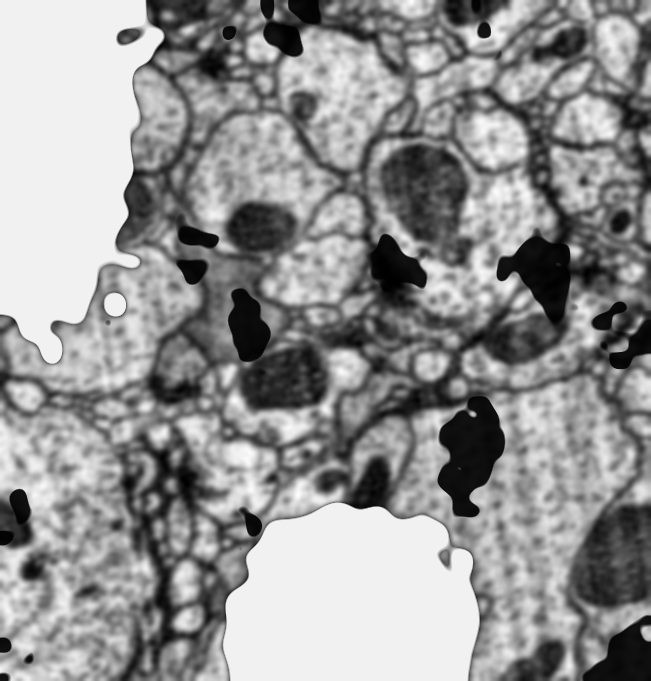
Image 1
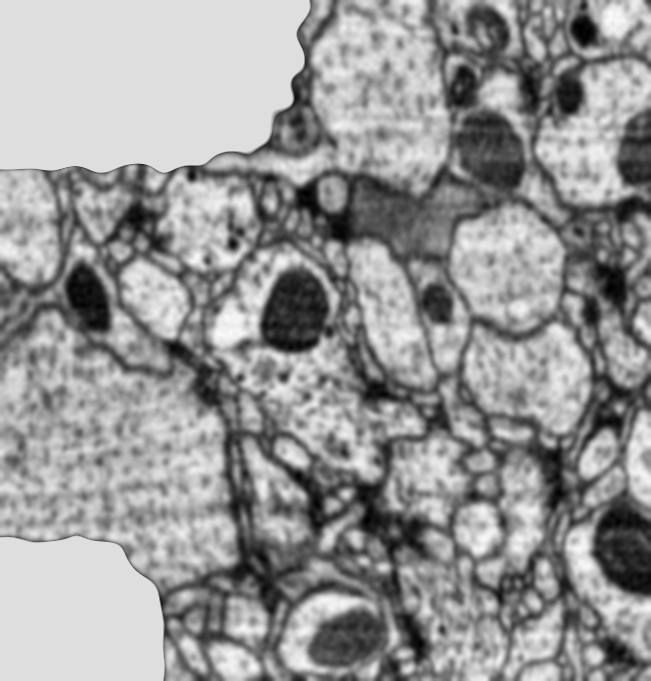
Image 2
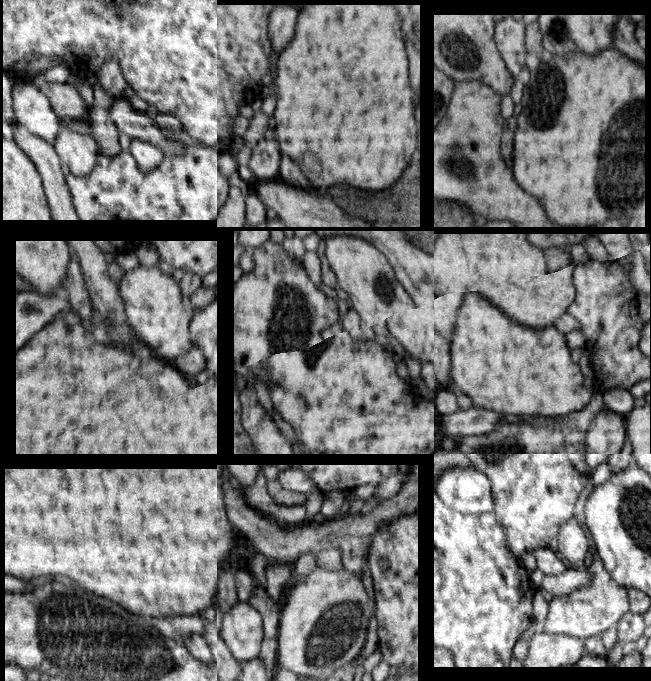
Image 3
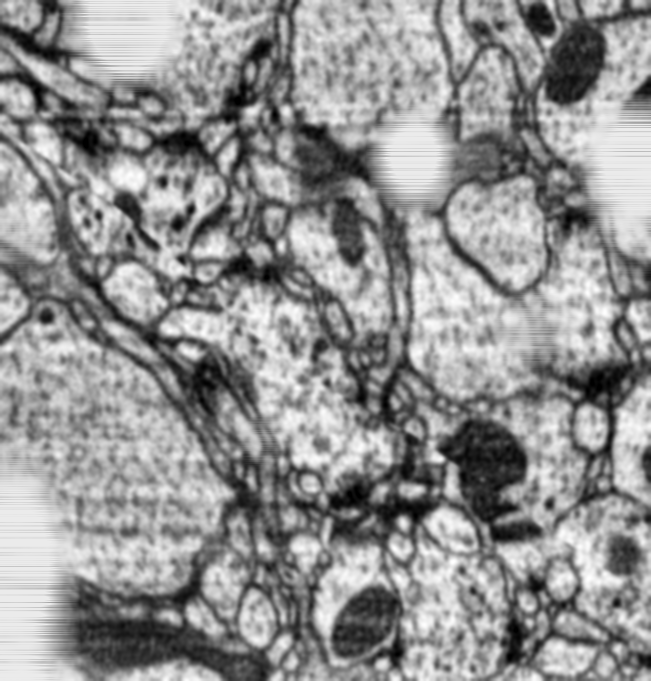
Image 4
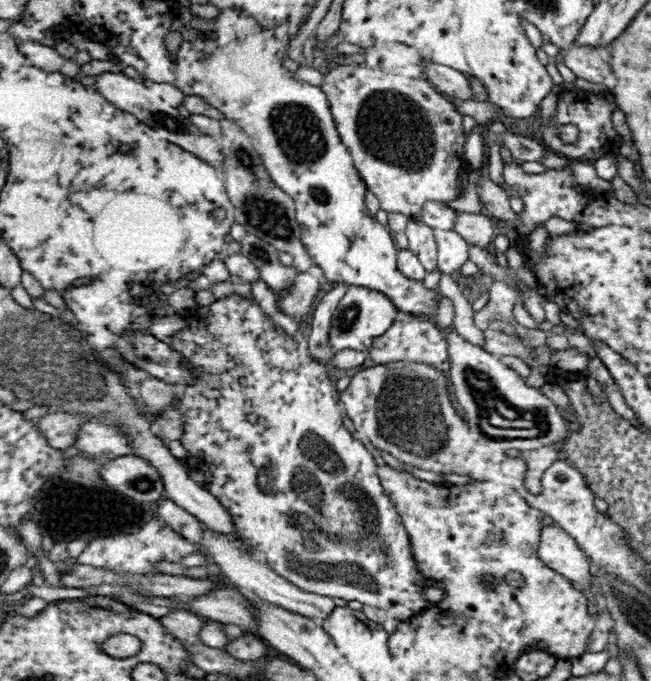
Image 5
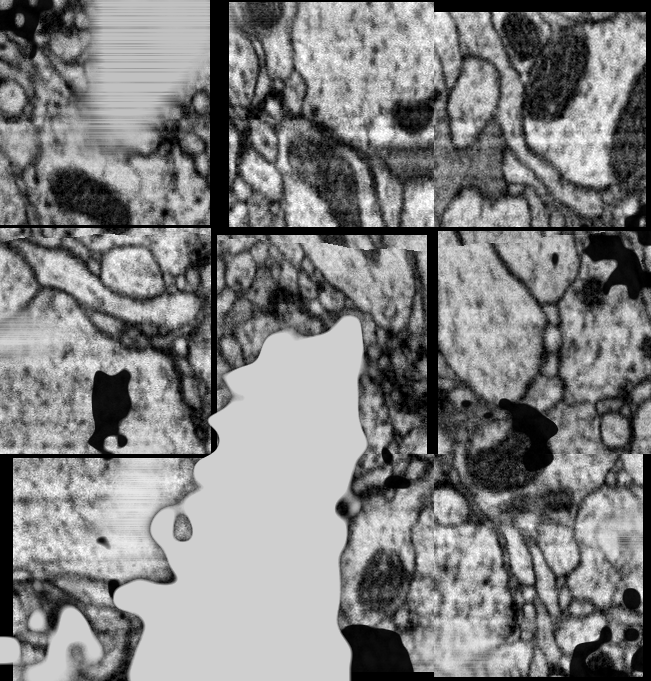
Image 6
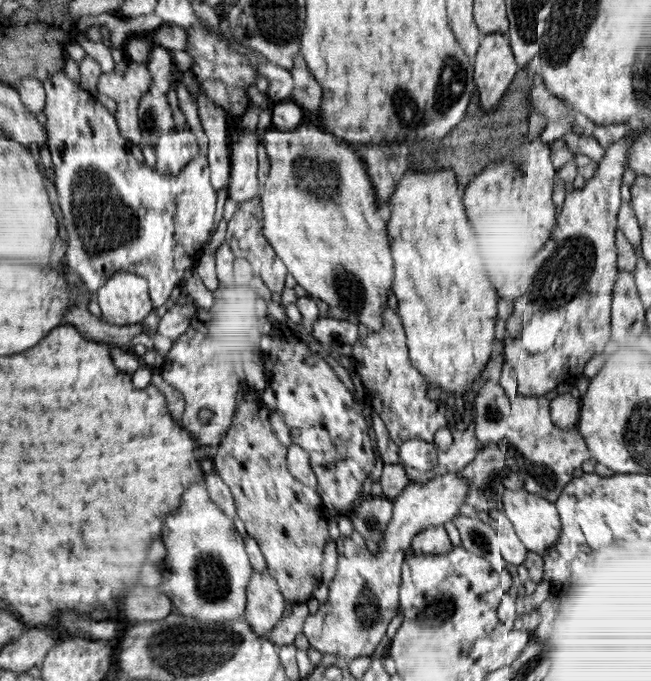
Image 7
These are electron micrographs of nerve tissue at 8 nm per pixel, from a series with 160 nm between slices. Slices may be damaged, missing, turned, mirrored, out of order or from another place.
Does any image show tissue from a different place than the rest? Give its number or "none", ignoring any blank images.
5

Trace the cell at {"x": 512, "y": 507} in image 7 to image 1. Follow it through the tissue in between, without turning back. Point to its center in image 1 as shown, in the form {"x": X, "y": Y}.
{"x": 566, "y": 42}

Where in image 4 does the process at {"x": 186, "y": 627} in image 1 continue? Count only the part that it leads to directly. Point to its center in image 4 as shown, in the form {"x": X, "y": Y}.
{"x": 15, "y": 96}

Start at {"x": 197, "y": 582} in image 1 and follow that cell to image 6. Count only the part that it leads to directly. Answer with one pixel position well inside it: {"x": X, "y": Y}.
{"x": 17, "y": 137}

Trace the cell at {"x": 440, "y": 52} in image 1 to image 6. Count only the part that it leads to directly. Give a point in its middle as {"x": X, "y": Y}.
{"x": 617, "y": 433}

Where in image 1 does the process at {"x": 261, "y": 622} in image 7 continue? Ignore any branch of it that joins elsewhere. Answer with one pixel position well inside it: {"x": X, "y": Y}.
{"x": 639, "y": 390}

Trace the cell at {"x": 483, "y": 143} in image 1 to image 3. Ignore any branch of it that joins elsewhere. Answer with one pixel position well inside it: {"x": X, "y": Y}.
{"x": 468, "y": 491}

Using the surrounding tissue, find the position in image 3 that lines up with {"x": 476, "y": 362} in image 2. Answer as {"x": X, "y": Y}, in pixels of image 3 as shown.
{"x": 480, "y": 363}

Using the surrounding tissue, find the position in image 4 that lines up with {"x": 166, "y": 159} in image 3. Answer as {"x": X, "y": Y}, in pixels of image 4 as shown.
{"x": 152, "y": 155}

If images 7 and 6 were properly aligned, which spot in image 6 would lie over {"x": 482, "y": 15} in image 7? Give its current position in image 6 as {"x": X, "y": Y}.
{"x": 463, "y": 24}

